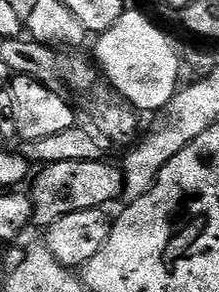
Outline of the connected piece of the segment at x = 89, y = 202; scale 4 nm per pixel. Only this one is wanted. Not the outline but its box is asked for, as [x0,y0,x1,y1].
[28,160,123,228]

